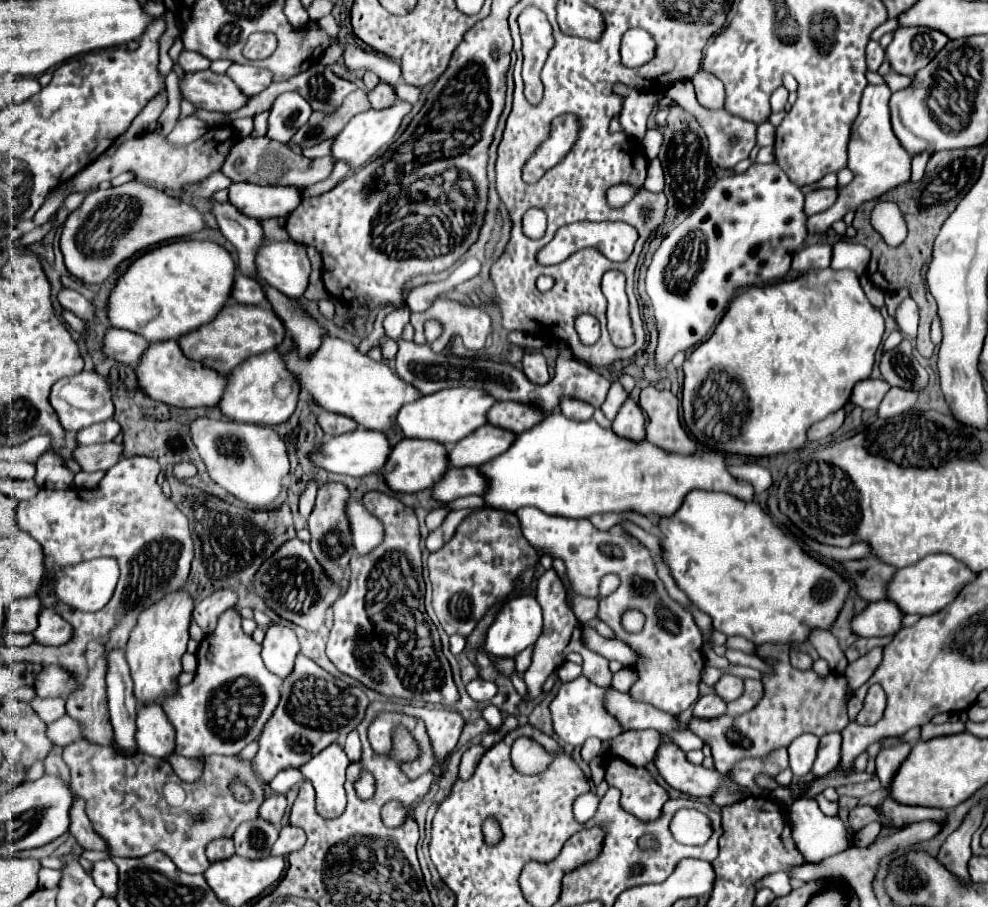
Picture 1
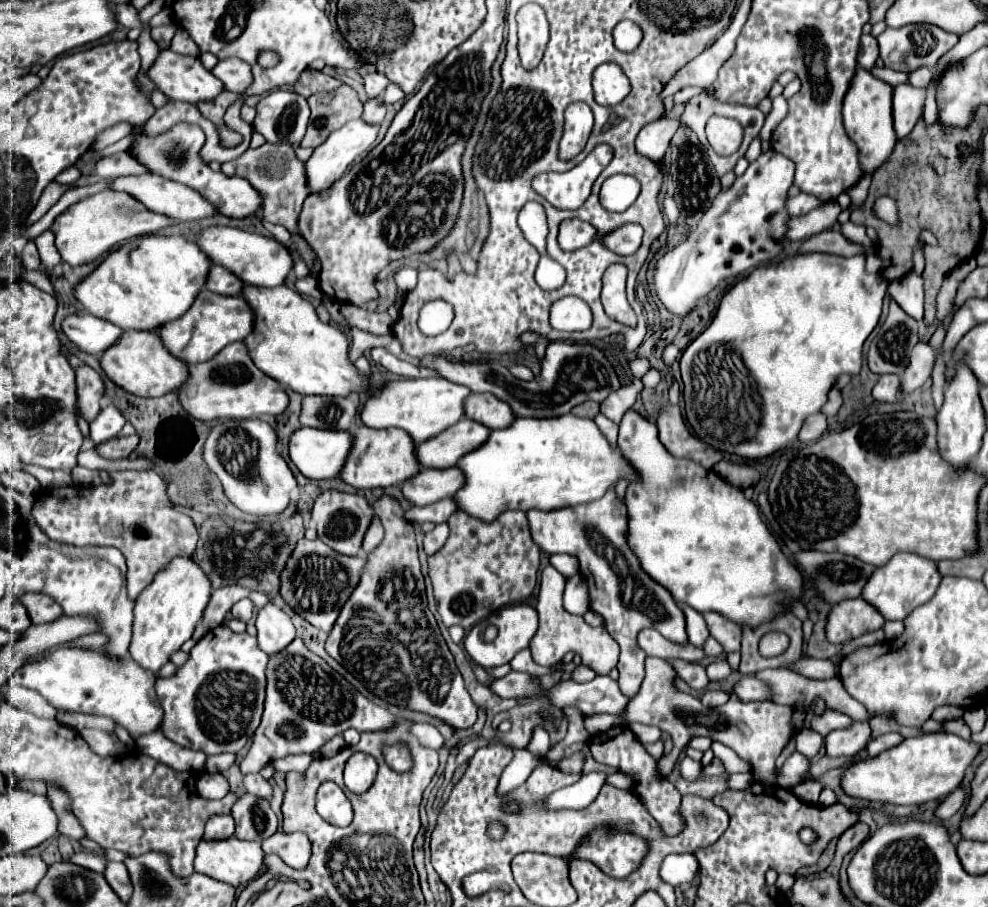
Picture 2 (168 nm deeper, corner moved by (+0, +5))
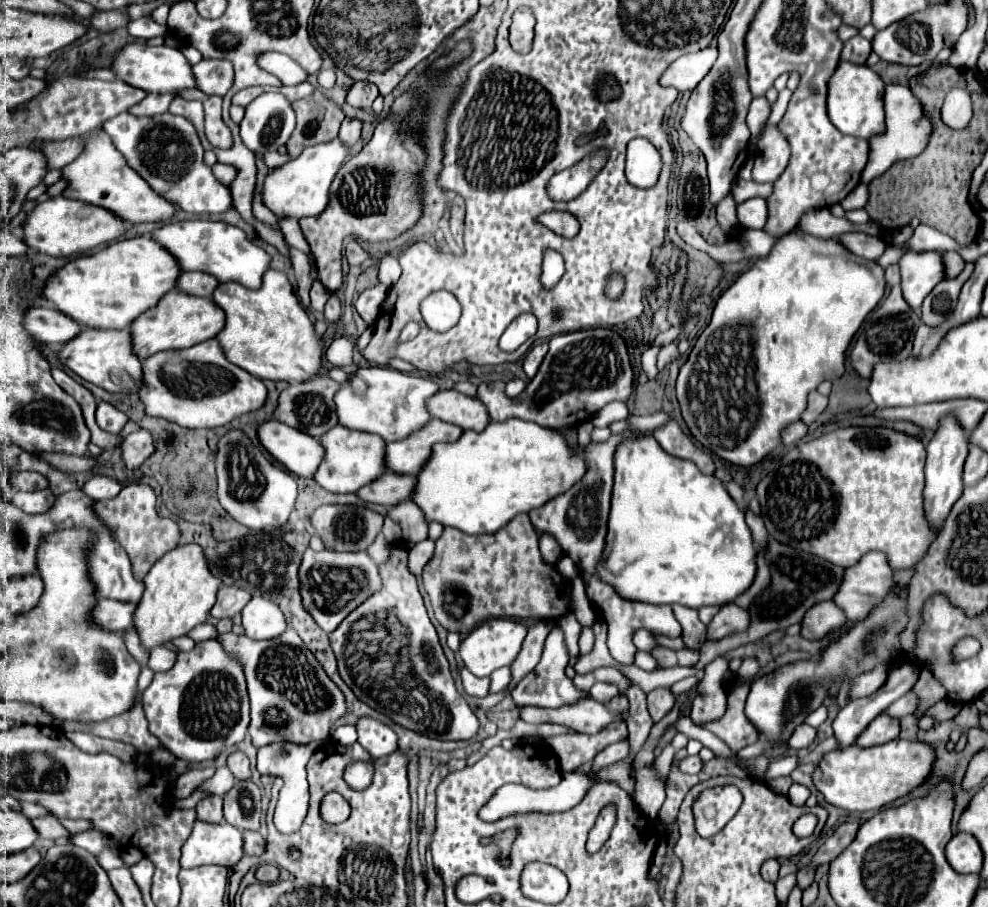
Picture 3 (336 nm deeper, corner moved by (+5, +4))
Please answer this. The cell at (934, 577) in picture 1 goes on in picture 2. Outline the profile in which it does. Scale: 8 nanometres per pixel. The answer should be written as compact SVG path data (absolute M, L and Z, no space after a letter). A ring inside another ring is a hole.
M901 552L871 574L861 596L873 604L887 620L905 620L915 608L919 608L919 604L927 604L927 600L931 600L935 588L941 584L941 578L943 576L937 570L937 562L913 552Z

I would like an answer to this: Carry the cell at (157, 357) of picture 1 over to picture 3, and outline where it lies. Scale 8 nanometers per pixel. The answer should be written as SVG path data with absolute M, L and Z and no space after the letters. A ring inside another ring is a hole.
M84 329L60 349L58 359L64 367L74 371L88 383L94 383L112 393L136 393L142 379L142 363L132 351L130 329L104 331L104 329Z

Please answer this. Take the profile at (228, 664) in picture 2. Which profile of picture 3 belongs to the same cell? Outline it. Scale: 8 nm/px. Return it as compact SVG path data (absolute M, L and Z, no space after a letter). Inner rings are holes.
M216 639L196 643L192 651L176 655L176 663L172 669L164 673L154 673L152 683L142 693L142 703L150 733L158 737L162 747L166 747L174 757L188 763L216 759L224 749L240 743L246 737L246 729L250 723L250 703L244 671L238 661L226 655L224 647Z

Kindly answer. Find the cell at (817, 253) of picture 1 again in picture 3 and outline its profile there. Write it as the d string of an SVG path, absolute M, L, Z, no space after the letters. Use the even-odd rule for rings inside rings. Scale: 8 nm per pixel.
M846 233L838 237L846 249L850 249L854 255L864 257L868 261L878 261L878 257L892 245L888 239L882 237L870 237L866 233Z

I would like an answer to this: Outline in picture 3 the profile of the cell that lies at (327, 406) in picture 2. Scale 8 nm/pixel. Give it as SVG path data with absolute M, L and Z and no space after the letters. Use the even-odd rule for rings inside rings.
M324 373L322 375L316 375L314 379L310 381L302 381L302 383L294 383L294 385L288 385L280 397L278 397L278 407L274 409L274 417L288 425L288 427L294 427L310 437L322 437L322 433L326 433L328 429L336 427L338 425L338 417L336 417L336 405L334 405L334 393L338 391L340 383L332 381L330 377L326 377Z

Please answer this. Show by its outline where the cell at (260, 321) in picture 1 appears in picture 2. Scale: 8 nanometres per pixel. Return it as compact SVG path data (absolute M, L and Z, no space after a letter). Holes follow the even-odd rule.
M203 290L197 296L195 304L181 318L173 320L171 324L163 324L159 328L159 336L173 356L189 364L199 364L211 360L211 356L217 356L219 350L223 350L227 344L243 342L253 332L253 326L255 326L255 310L247 304L245 298L223 296Z

